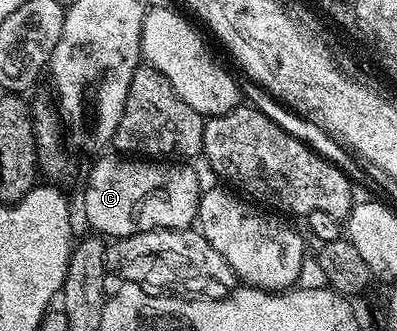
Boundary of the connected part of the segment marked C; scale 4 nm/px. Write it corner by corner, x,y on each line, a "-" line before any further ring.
113,155
98,158
84,190
84,214
93,231
118,239
152,229
189,228
195,223
202,185
189,163

